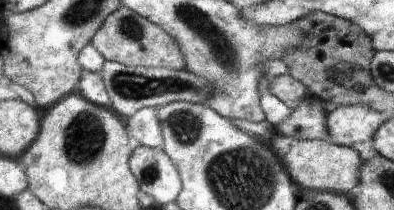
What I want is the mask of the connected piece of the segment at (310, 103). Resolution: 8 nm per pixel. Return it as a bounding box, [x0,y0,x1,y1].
[274,94,328,140]

